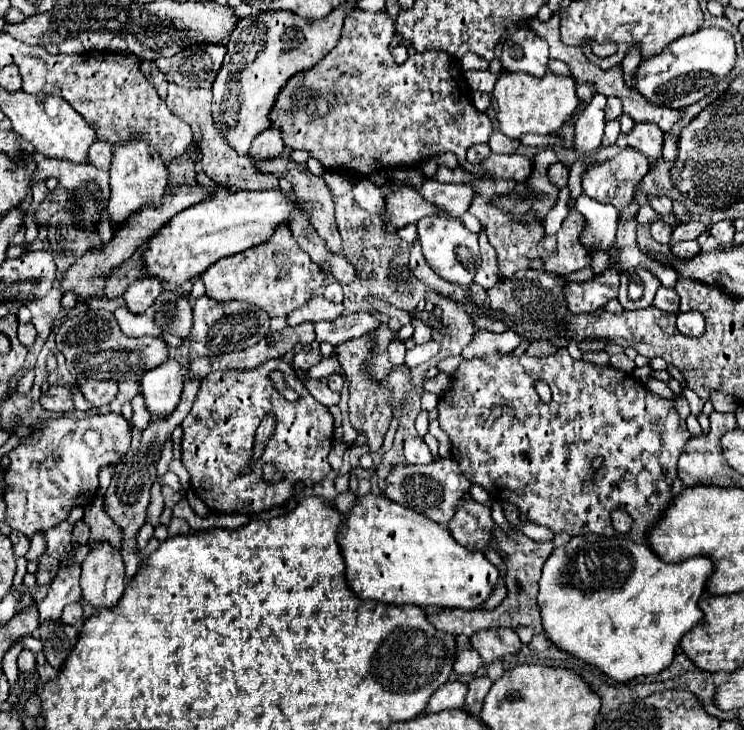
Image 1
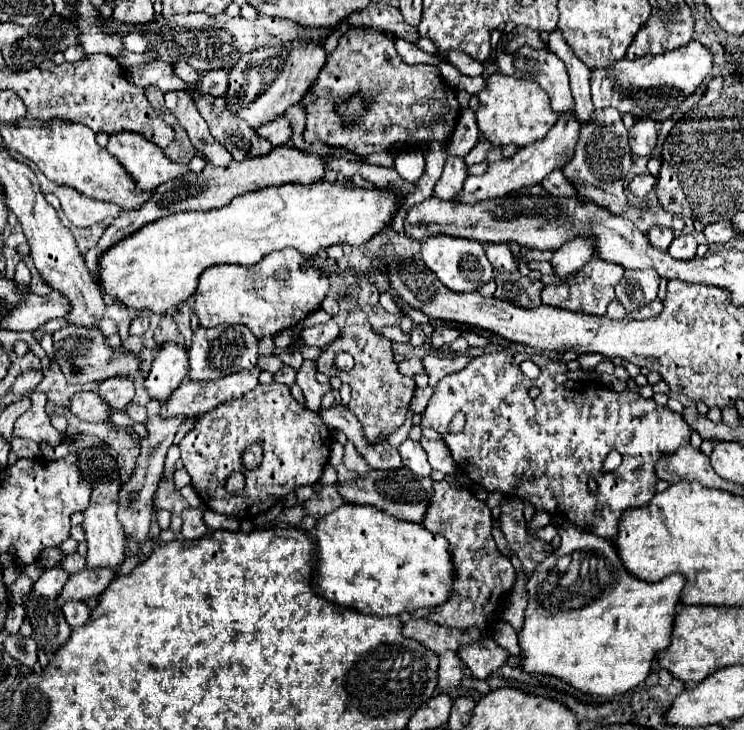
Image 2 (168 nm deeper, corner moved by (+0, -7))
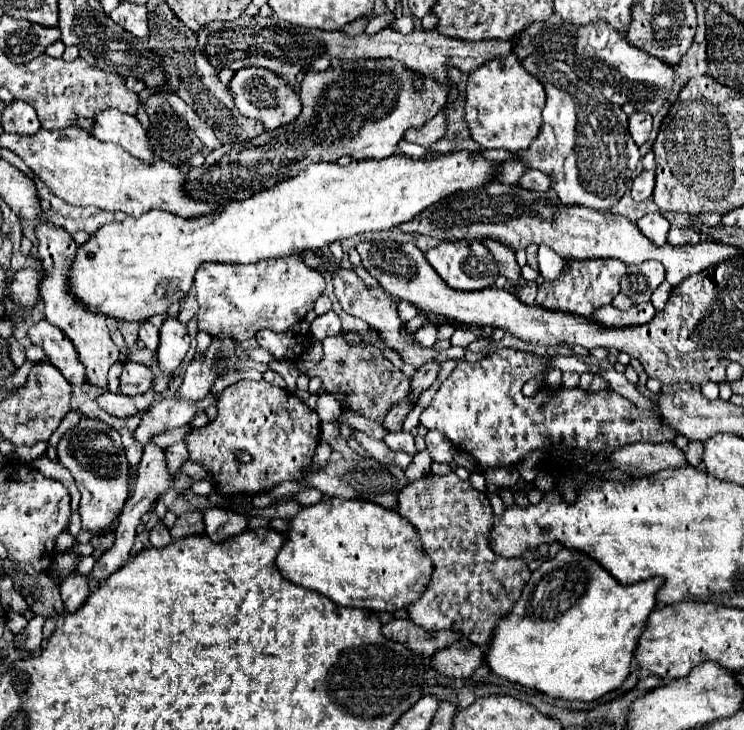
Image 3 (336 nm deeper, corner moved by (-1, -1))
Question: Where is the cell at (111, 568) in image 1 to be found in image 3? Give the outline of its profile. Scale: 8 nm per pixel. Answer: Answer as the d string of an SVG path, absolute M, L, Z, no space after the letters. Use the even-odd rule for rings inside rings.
M82 418L76 428L60 438L56 450L58 462L72 472L80 490L78 512L82 516L82 528L98 534L110 526L128 498L128 460L120 434L96 418Z

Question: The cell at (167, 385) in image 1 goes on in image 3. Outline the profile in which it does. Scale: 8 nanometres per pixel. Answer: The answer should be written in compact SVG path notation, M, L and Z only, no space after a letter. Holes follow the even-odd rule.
M168 314L168 318L162 322L160 328L160 346L156 354L162 372L166 374L176 372L176 368L182 364L188 352L188 346L190 346L190 338L186 326L178 318Z

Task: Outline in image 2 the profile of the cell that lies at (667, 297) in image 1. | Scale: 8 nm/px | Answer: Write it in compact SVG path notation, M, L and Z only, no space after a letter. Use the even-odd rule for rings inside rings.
M657 298L653 302L649 302L645 308L639 308L631 314L627 314L629 318L635 318L635 320L645 320L645 318L653 318L653 316L659 316L659 312L663 310L663 302Z

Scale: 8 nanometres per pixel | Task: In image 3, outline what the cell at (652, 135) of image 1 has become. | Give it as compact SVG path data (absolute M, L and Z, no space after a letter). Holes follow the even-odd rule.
M634 112L630 118L628 118L628 130L630 130L630 136L632 140L642 146L646 140L648 140L648 134L652 130L652 116L646 114L646 112Z

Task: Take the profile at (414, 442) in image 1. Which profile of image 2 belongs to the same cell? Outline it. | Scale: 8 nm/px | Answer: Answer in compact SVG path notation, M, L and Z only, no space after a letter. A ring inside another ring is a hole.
M405 440L397 450L399 450L401 458L403 458L403 466L405 468L415 472L417 476L429 476L431 474L431 466L427 462L427 454L425 454L425 450L423 450L423 446L419 442Z

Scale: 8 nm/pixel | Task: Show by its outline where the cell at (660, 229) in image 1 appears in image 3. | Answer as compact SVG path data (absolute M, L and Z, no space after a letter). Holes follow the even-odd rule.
M652 212L652 214L646 214L642 216L636 226L642 230L642 234L652 240L656 246L662 246L666 244L666 234L670 230L670 224L668 220L660 214L660 212Z

